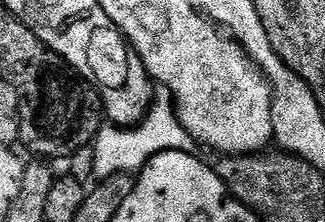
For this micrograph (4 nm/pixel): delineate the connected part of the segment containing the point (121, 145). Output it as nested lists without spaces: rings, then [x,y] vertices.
[[[158,87],[154,90],[154,100],[146,112],[146,118],[133,127],[119,127],[113,123],[103,124],[94,136],[92,150],[94,149],[95,178],[105,179],[122,174],[134,175],[144,168],[156,155],[168,151],[181,153],[194,153],[196,142],[178,118],[174,109],[174,96],[167,89]]]

